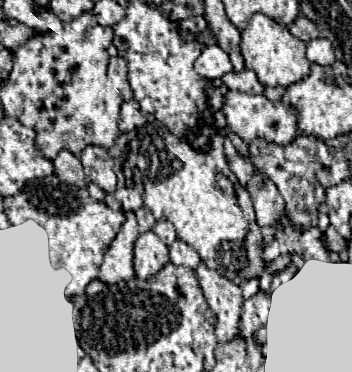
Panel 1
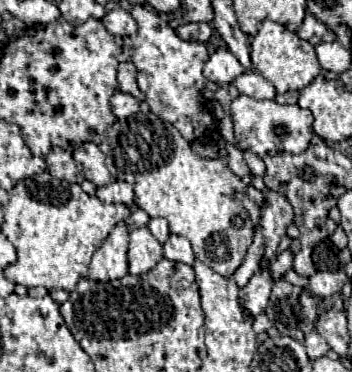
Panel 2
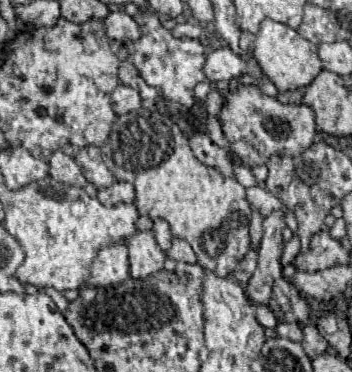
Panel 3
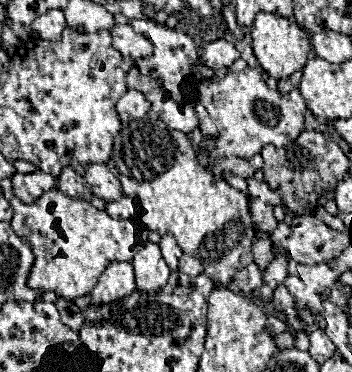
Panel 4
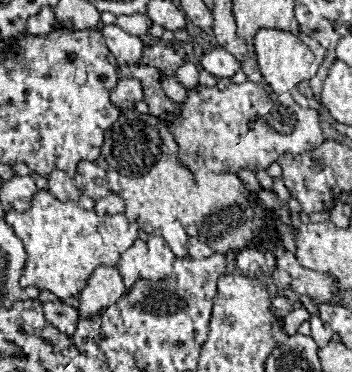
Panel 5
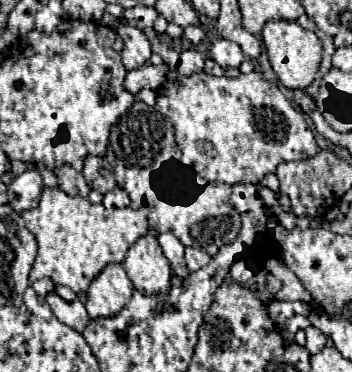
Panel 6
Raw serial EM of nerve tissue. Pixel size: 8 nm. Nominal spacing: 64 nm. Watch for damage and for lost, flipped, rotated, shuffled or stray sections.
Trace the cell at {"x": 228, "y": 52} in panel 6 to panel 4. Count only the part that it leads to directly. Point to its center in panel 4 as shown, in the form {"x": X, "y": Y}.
{"x": 220, "y": 54}

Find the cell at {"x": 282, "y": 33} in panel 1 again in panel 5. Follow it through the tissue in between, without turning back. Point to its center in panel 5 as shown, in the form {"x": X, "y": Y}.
{"x": 286, "y": 62}

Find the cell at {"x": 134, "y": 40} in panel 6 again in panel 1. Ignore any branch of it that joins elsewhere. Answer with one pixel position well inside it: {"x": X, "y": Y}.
{"x": 108, "y": 12}

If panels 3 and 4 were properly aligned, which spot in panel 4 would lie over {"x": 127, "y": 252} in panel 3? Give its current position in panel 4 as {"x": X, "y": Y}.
{"x": 133, "y": 262}

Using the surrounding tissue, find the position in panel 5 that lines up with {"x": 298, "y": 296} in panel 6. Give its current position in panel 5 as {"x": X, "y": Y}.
{"x": 305, "y": 288}

